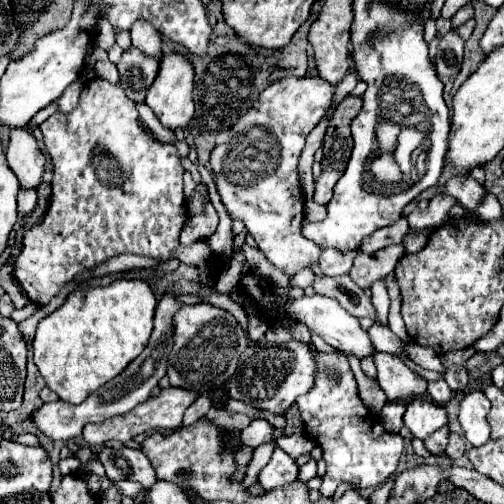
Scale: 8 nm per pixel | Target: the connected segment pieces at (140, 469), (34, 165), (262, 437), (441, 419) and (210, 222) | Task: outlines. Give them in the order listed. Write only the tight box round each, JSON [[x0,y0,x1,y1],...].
[[100,446,156,488],[6,130,46,190],[242,420,272,448],[404,400,448,440],[182,204,218,246]]

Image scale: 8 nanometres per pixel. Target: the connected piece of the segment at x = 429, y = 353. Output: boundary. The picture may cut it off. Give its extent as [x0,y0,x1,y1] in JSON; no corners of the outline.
[402,342,444,374]

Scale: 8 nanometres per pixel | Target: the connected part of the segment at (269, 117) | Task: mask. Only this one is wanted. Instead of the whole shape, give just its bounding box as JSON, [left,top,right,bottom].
[212,78,334,278]

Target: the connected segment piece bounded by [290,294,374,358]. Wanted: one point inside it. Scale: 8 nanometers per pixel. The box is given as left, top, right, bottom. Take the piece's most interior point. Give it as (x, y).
(324, 316)

